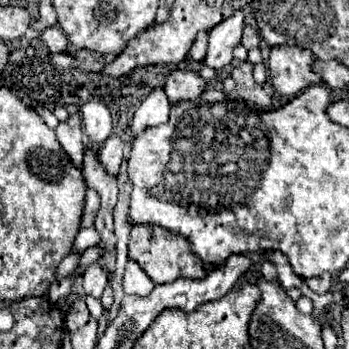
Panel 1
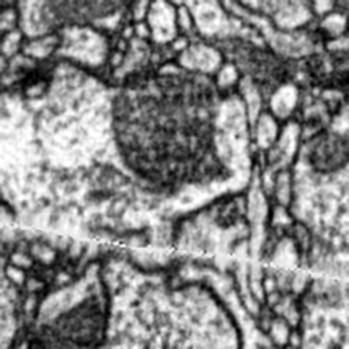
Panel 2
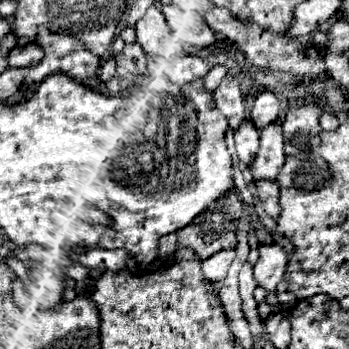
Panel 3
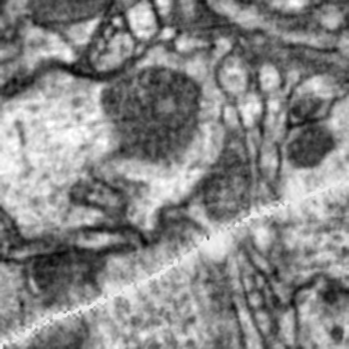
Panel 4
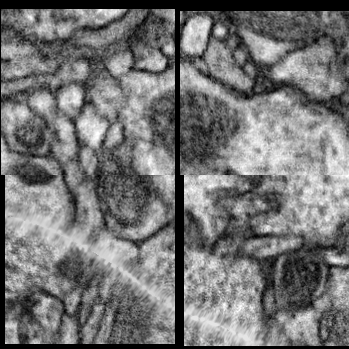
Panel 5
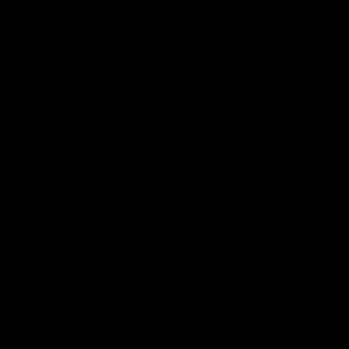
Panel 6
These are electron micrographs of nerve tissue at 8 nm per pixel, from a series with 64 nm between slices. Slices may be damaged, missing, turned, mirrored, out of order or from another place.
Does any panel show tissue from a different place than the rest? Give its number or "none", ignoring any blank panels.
none

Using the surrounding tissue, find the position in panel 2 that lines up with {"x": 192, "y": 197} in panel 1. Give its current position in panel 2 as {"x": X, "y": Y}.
{"x": 186, "y": 176}

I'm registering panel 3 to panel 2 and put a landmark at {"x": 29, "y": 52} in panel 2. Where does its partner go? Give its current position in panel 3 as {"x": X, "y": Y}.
{"x": 24, "y": 61}

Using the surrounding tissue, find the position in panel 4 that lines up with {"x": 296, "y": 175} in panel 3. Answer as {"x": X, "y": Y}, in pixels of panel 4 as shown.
{"x": 299, "y": 145}

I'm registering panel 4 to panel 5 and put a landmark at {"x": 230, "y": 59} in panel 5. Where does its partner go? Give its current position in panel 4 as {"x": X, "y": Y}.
{"x": 109, "y": 46}

